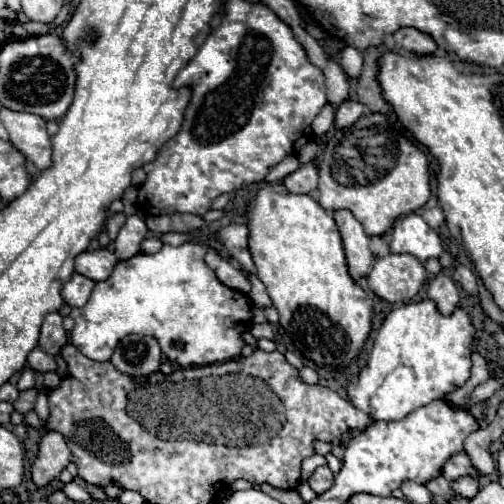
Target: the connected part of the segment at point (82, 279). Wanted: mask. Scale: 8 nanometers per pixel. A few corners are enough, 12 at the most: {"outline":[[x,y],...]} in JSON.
{"outline":[[74,272],[62,284],[62,298],[80,308],[90,298],[94,280]]}

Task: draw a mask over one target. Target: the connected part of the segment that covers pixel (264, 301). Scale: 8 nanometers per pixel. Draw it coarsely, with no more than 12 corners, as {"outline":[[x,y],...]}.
{"outline":[[248,274],[252,302],[260,308],[270,306],[264,284],[256,274]]}

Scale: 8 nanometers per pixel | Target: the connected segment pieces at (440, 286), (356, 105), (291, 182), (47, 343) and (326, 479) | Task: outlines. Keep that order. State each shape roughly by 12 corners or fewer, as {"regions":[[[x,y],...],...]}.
{"regions":[[[438,274],[428,284],[428,298],[442,314],[460,302],[460,290],[450,276]],[[344,100],[336,110],[336,124],[348,128],[362,116],[364,104]],[[302,164],[282,184],[292,194],[312,194],[318,184],[314,164]],[[50,312],[42,322],[38,346],[56,356],[66,342],[62,316]],[[320,466],[308,478],[316,494],[326,492],[334,484],[328,466]]]}

